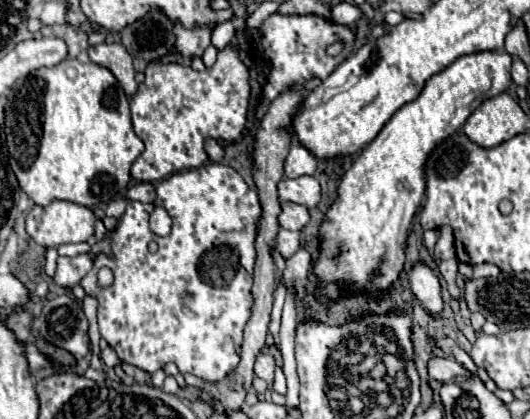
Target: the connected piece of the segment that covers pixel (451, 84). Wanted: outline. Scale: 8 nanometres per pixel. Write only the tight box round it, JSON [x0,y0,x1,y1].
[313,50,513,306]

